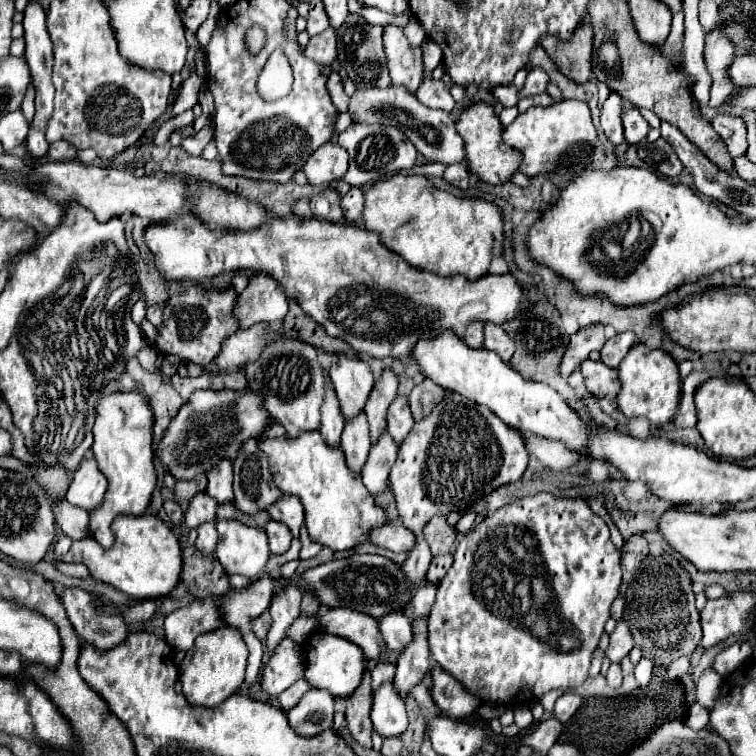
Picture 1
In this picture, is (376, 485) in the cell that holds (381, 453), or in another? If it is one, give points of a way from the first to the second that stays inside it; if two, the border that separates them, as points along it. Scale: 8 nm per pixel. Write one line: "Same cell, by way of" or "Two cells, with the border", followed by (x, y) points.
Same cell, by way of (378, 469)

